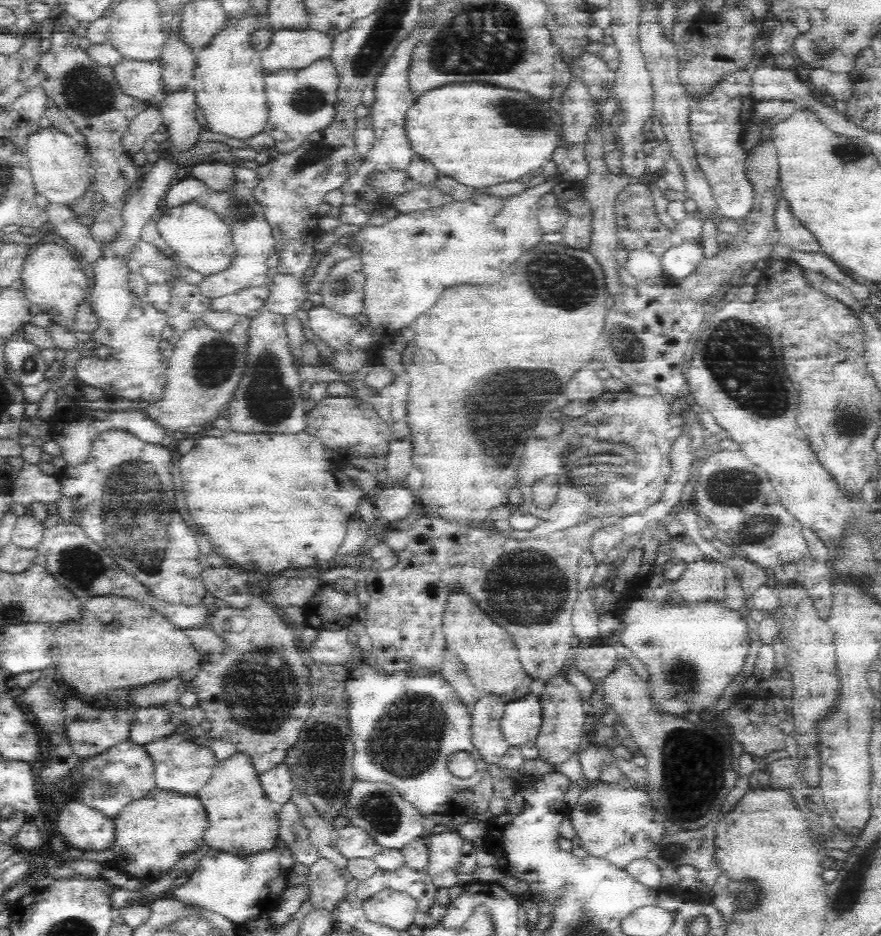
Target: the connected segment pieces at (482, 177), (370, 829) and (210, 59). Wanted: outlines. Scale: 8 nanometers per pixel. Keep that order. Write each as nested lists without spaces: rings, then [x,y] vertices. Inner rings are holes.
[[[470,82],[468,86],[462,84],[448,84],[448,86],[440,86],[436,90],[428,90],[426,94],[422,94],[420,98],[408,109],[405,122],[405,131],[410,141],[413,154],[422,158],[424,161],[432,162],[438,172],[442,176],[452,176],[456,182],[472,189],[490,188],[490,186],[499,185],[502,182],[514,182],[526,174],[532,174],[535,170],[543,168],[544,164],[552,158],[554,150],[558,146],[566,146],[564,138],[564,121],[563,116],[558,114],[558,110],[554,110],[546,101],[540,101],[531,94],[524,94],[522,90],[508,90],[508,88],[498,88],[498,86],[484,86],[480,82]]]
[[[355,780],[342,816],[348,818],[350,825],[367,831],[382,848],[401,850],[407,844],[422,838],[425,832],[420,812],[398,797],[391,786],[380,782]]]
[[[246,14],[242,20],[232,20],[226,22],[224,30],[220,32],[206,49],[195,55],[196,67],[191,86],[195,92],[197,106],[201,108],[206,119],[206,129],[228,138],[238,138],[238,140],[250,140],[258,133],[264,133],[270,120],[270,111],[268,111],[268,101],[266,98],[267,90],[265,82],[268,72],[261,66],[260,53],[251,46],[251,34],[265,26],[257,22],[251,16]]]

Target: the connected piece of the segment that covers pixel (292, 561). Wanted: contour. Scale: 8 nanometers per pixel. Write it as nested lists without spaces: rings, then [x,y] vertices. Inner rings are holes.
[[[300,431],[294,434],[270,434],[261,432],[241,433],[241,432],[228,432],[220,438],[214,438],[214,436],[203,436],[197,438],[192,446],[190,452],[182,454],[180,458],[180,480],[182,480],[182,492],[186,496],[186,508],[188,508],[188,514],[192,516],[192,520],[196,524],[200,524],[204,528],[204,534],[208,536],[208,540],[212,542],[216,554],[222,554],[226,558],[230,558],[232,562],[240,564],[244,570],[252,573],[252,570],[258,570],[258,575],[274,574],[274,572],[280,572],[280,570],[288,570],[288,568],[304,568],[304,566],[310,566],[314,564],[316,558],[322,558],[320,562],[324,564],[318,564],[313,566],[315,568],[330,565],[333,562],[332,556],[334,552],[337,552],[341,542],[346,535],[346,526],[348,521],[356,514],[358,504],[367,497],[364,490],[360,489],[359,485],[353,482],[348,477],[341,479],[336,477],[332,470],[332,464],[330,460],[326,458],[326,447],[323,442],[316,437],[316,435],[308,433],[308,431]]]

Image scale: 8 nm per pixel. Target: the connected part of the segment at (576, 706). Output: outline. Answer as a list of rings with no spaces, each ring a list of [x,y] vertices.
[[[567,667],[552,675],[543,685],[544,691],[539,696],[542,722],[540,732],[536,738],[538,759],[552,765],[560,766],[572,759],[579,752],[579,746],[585,740],[583,733],[586,724],[586,708],[584,700],[574,684],[568,680]]]

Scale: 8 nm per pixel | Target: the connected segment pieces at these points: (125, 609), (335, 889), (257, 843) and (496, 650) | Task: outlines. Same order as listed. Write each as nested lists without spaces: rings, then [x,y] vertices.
[[[96,596],[83,606],[82,620],[58,624],[56,668],[66,686],[84,696],[106,695],[108,690],[146,686],[178,678],[187,685],[199,672],[202,655],[182,630],[176,630],[159,612],[120,596]]]
[[[320,857],[309,869],[305,884],[310,892],[312,906],[333,912],[347,895],[347,881],[343,873],[326,857]]]
[[[235,752],[217,764],[212,777],[197,793],[208,814],[204,844],[234,855],[246,856],[272,850],[279,840],[279,815],[282,806],[268,801],[246,754]]]
[[[456,593],[448,598],[443,616],[443,633],[447,650],[453,652],[464,664],[478,692],[493,694],[506,703],[522,700],[531,693],[534,677],[524,670],[513,638],[465,594]]]

